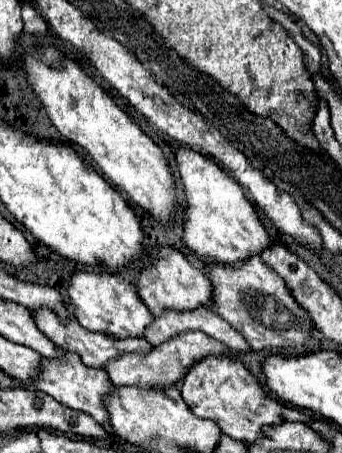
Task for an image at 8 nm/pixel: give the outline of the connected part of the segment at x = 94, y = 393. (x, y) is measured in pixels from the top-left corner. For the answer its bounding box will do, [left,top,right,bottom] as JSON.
[35,352,115,426]

